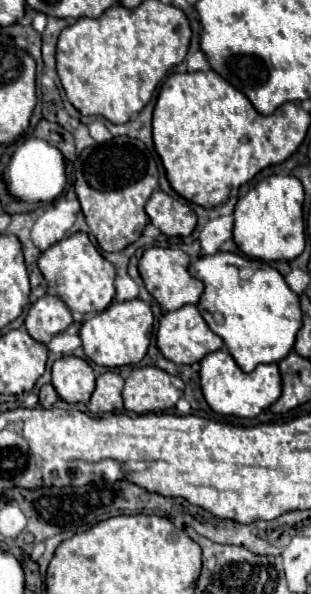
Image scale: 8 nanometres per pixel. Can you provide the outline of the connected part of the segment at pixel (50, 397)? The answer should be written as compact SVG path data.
M44 384L40 388L40 406L42 408L52 408L56 400L58 400L58 394L56 394L54 386L52 384Z

